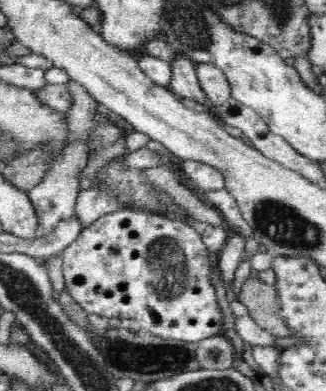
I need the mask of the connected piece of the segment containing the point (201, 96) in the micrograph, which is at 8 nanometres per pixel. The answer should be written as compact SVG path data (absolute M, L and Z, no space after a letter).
M184 55L177 56L171 63L173 77L169 89L179 98L197 101L205 110L213 107L212 101L202 90L196 74L196 62Z

